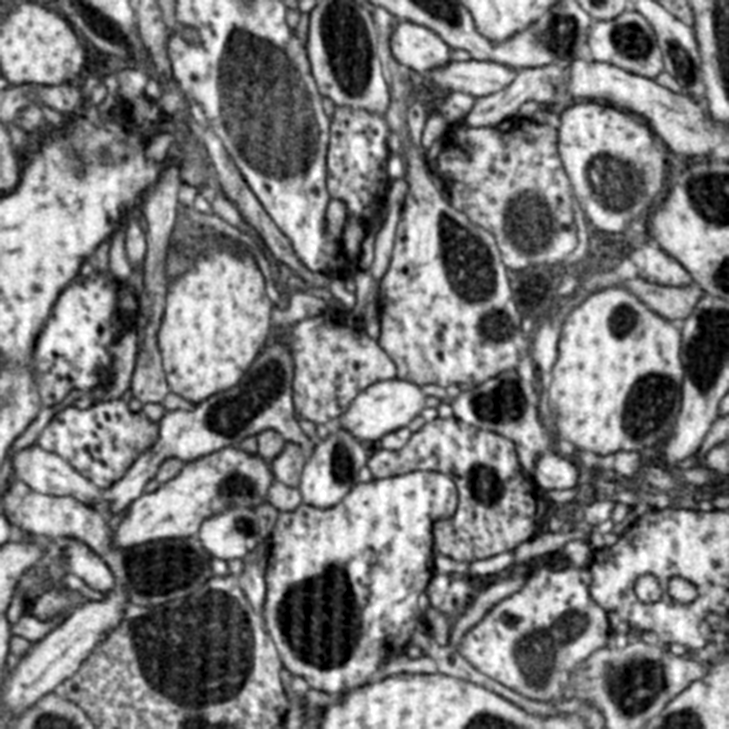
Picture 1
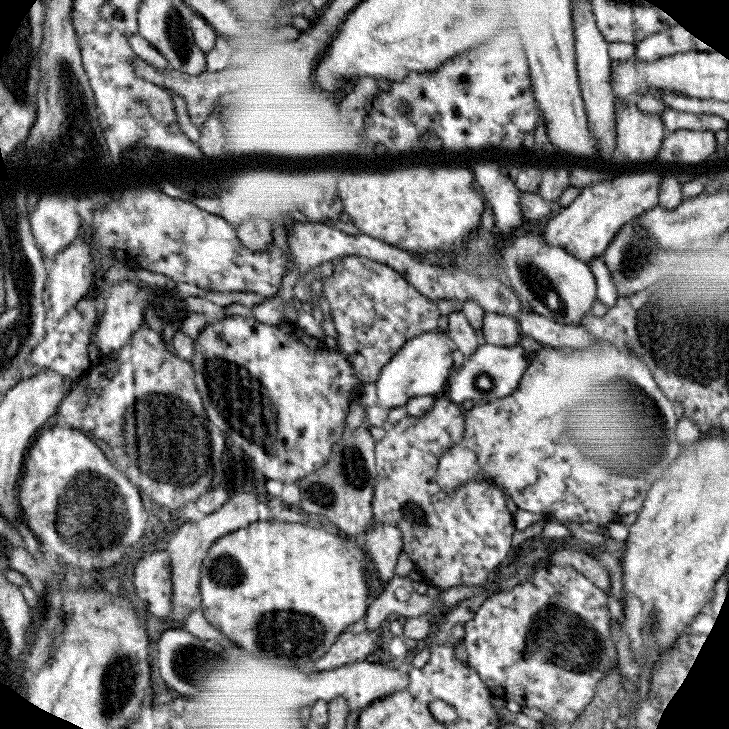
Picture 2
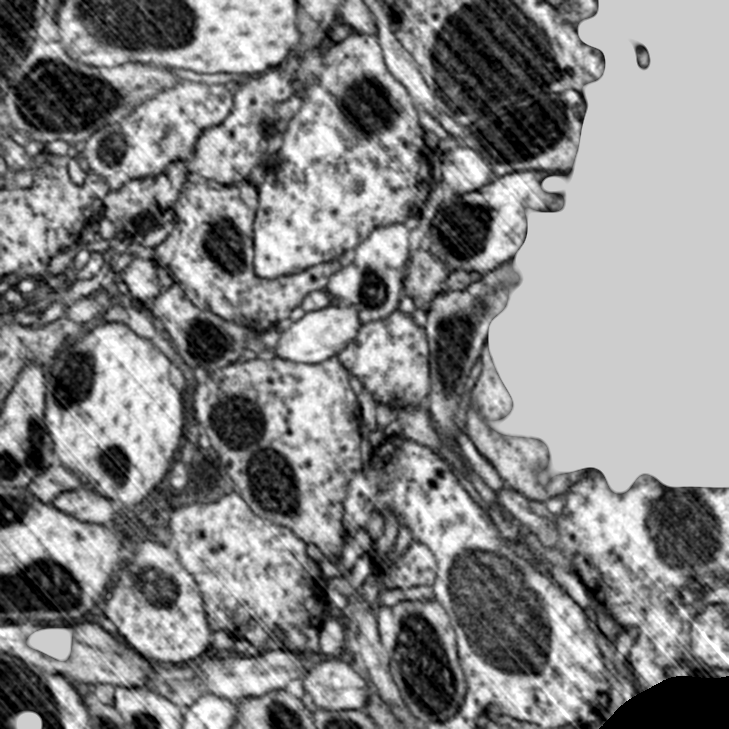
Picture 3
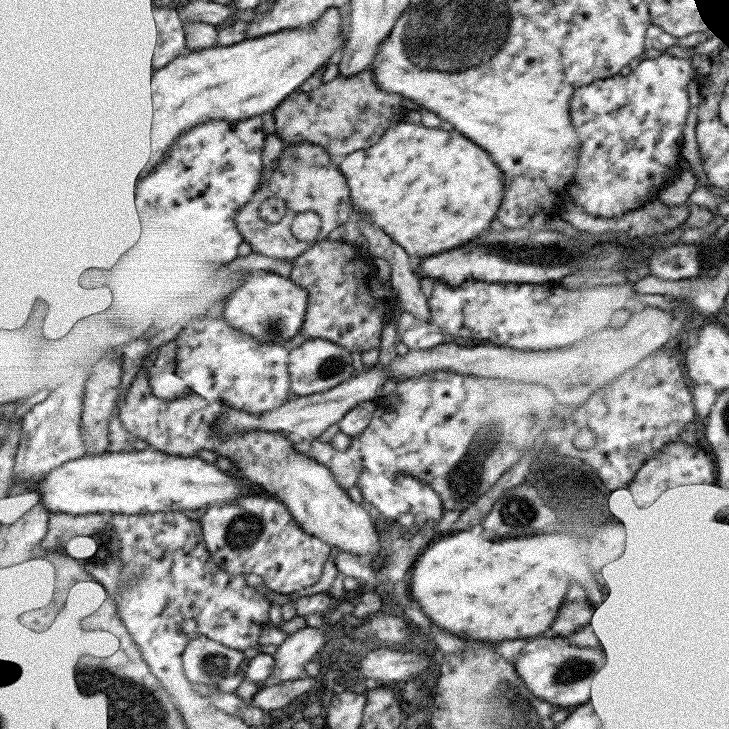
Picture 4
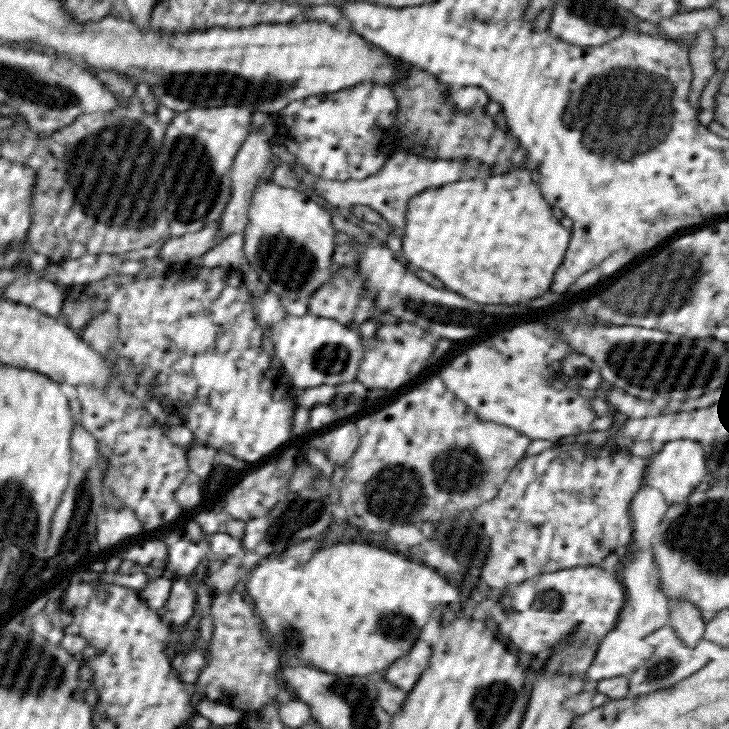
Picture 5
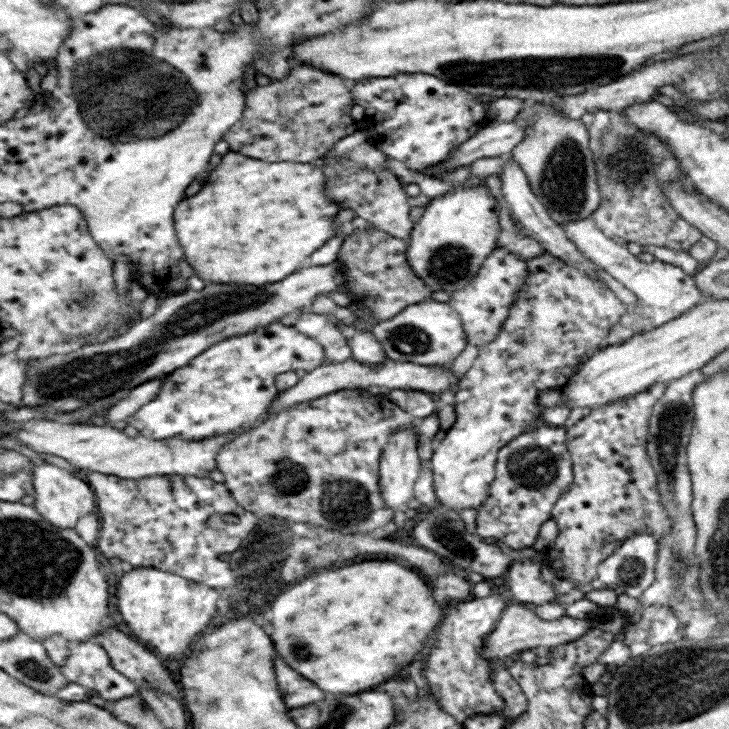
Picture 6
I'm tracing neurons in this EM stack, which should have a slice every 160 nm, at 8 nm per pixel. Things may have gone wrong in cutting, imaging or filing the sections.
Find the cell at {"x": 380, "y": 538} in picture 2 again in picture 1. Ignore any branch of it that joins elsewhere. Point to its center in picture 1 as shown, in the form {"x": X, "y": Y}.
{"x": 553, "y": 472}

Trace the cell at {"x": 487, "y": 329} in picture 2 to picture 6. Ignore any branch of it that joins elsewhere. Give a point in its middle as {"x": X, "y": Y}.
{"x": 378, "y": 273}

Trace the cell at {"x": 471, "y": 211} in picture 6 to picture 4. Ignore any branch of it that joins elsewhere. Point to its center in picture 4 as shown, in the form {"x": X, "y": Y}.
{"x": 268, "y": 308}

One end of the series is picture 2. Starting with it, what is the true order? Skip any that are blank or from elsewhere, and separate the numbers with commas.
2, 1, 3, 5, 6, 4

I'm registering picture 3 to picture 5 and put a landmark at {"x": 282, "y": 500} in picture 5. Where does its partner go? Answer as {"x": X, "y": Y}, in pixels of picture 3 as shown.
{"x": 199, "y": 312}

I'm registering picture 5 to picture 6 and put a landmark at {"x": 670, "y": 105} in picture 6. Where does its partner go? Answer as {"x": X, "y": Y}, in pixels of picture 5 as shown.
{"x": 77, "y": 113}

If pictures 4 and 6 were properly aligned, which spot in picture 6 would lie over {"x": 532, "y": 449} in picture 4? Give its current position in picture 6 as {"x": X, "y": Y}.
{"x": 266, "y": 506}

